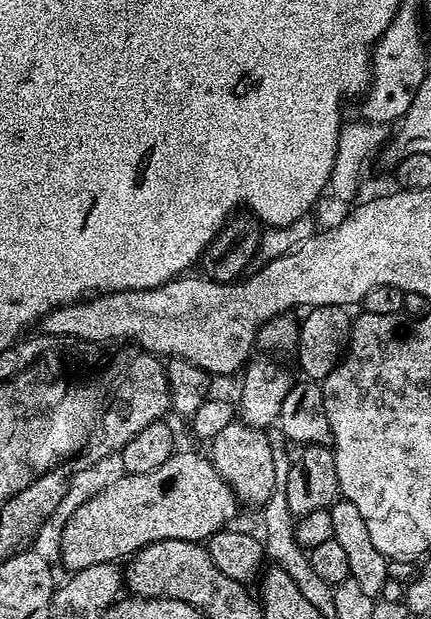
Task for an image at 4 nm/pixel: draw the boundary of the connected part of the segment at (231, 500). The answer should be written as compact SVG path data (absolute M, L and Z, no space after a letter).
M185 450L175 452L166 462L159 464L155 472L125 474L115 484L108 485L103 491L87 500L62 528L59 562L66 566L66 571L91 568L91 564L100 562L120 563L130 556L159 540L187 540L204 543L213 534L219 533L230 525L237 514L239 503L237 494L219 476L219 472L204 453L192 454Z

